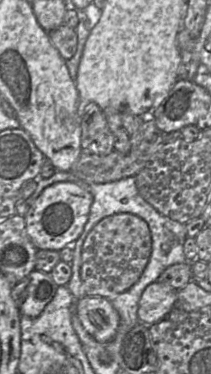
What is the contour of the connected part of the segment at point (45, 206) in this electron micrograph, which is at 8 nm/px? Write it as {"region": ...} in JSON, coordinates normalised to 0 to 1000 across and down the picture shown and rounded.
{"region":[[[275,487],[204,508],[114,570],[123,620],[175,668],[284,671],[379,634],[417,588],[436,519],[346,487]]]}

